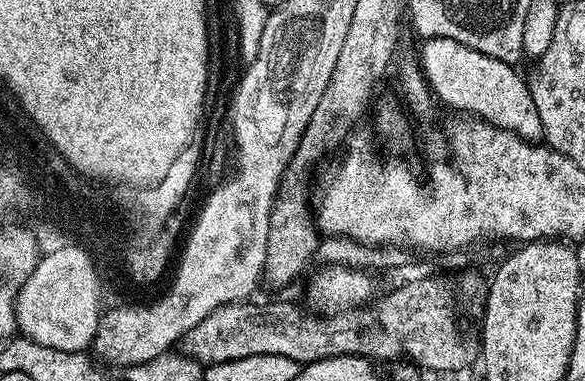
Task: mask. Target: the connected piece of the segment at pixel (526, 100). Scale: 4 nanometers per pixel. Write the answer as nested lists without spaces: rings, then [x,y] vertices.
[[[446,37],[426,38],[421,44],[423,44],[421,53],[417,59],[428,79],[430,90],[440,102],[442,100],[451,108],[463,111],[462,113],[479,117],[505,130],[511,130],[525,141],[537,143],[544,138],[539,111],[536,110],[534,100],[531,98],[529,84],[524,76],[519,75],[516,66],[510,62],[483,55],[474,48],[469,48],[465,44],[459,44],[457,40]]]

